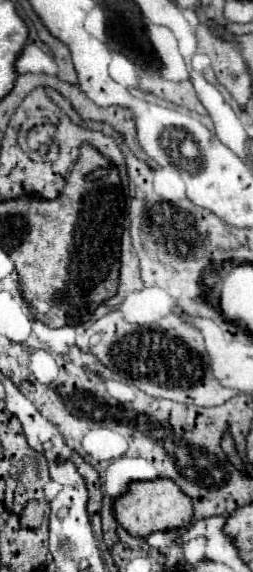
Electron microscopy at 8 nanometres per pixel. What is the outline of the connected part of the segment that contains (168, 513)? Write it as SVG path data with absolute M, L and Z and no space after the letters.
M156 478L150 482L132 482L130 490L116 498L114 512L118 522L132 534L132 536L150 536L158 530L172 530L172 528L186 528L194 518L192 500L170 480L170 478Z

